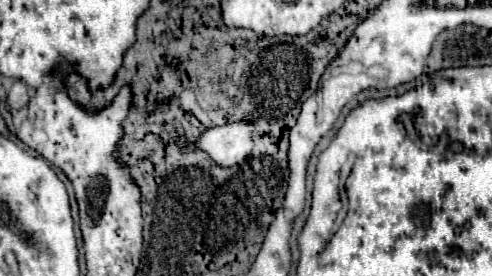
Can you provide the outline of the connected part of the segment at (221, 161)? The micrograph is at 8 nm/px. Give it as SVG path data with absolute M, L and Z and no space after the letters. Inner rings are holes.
M242 119L222 127L206 129L194 143L186 141L184 135L176 137L176 145L188 153L190 147L208 153L220 167L232 167L244 163L254 149L254 119Z

